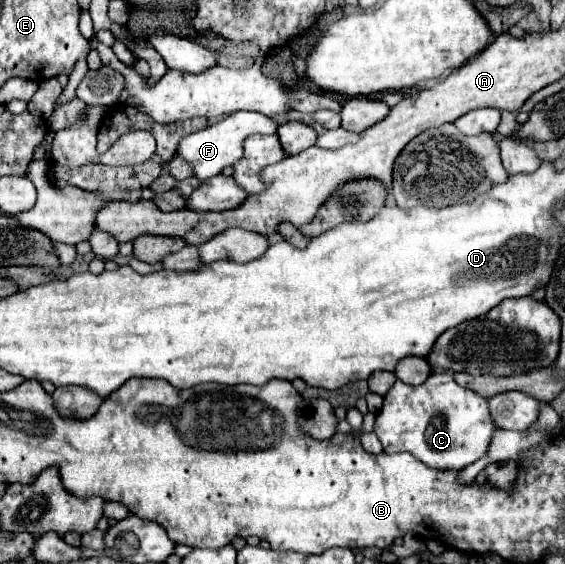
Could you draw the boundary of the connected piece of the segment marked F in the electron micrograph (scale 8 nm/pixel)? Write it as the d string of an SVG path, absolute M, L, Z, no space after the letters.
M236 112L236 114L230 114L228 118L212 124L212 126L204 128L204 130L186 134L180 140L176 154L182 156L192 166L192 172L198 180L208 180L208 178L220 174L222 168L232 166L234 162L238 162L242 158L242 142L246 136L258 134L258 132L260 134L276 134L276 128L278 128L278 124L272 118L266 118L264 114Z

